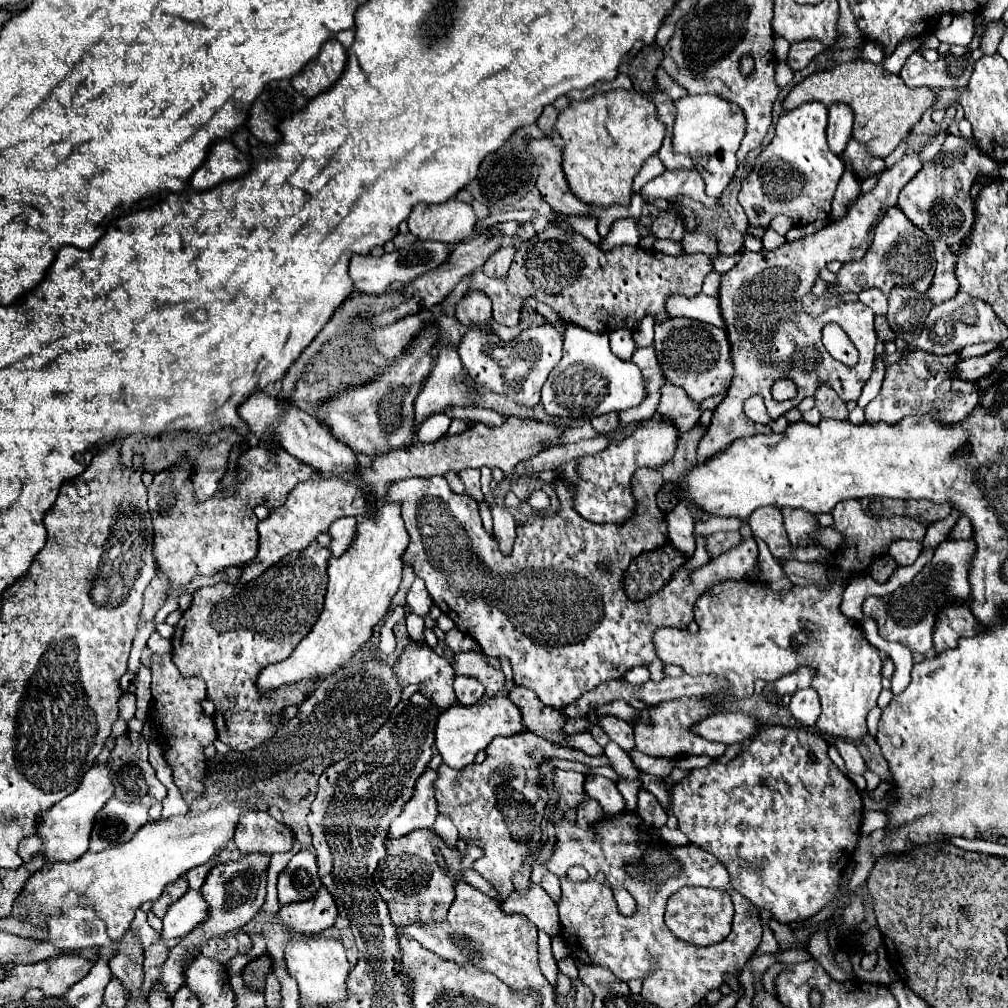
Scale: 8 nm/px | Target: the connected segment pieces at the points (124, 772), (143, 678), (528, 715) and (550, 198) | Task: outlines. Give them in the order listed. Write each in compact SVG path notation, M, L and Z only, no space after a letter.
M124 733L122 737L116 739L116 745L110 753L108 759L110 765L110 775L114 777L114 785L116 785L116 797L132 803L132 801L142 801L146 805L152 805L156 801L162 801L166 797L166 787L158 781L152 765L148 763L148 743L142 739L140 733Z
M140 665L134 685L136 685L136 717L140 721L146 721L150 711L150 669L146 665Z
M514 687L514 691L510 693L510 699L520 707L522 721L528 731L532 731L538 737L548 739L550 743L564 745L568 737L564 733L566 717L558 709L548 707L542 701L538 701L536 693L526 687Z
M550 137L532 139L528 153L536 159L540 171L536 187L542 193L544 201L562 215L590 215L592 207L570 191L570 185L562 171L562 147L554 145Z

